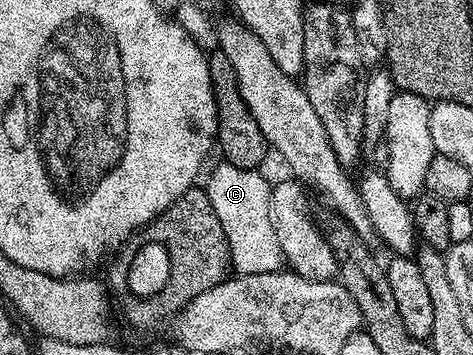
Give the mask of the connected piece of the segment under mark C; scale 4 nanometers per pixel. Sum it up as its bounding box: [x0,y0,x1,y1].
[204,161,284,275]

